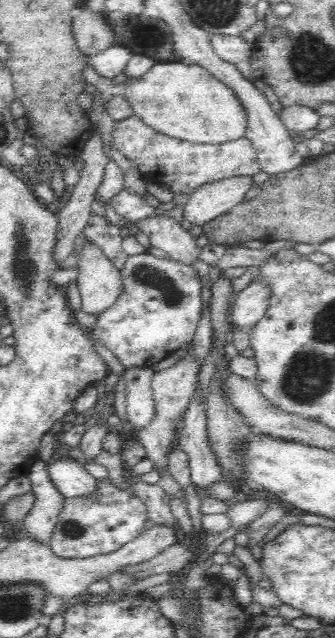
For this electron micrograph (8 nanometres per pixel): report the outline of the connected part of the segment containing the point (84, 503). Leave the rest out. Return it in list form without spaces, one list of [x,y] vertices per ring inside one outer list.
[[[103,479],[98,482],[96,495],[65,499],[47,544],[59,558],[84,559],[111,554],[137,538],[145,530],[147,518],[145,504],[131,489],[121,491],[114,488],[109,479]]]

